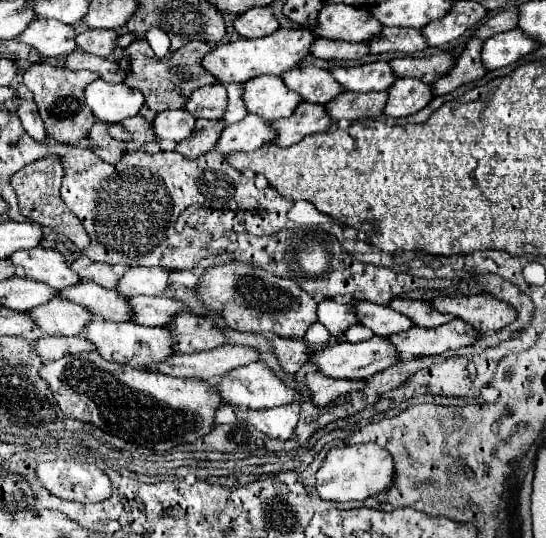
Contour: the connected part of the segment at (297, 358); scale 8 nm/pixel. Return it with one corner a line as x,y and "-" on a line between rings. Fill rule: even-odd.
271,336
267,340
271,344
271,352
277,356
281,368
287,374
295,374
307,362
307,356
311,352
307,344
291,338
281,338
281,336

